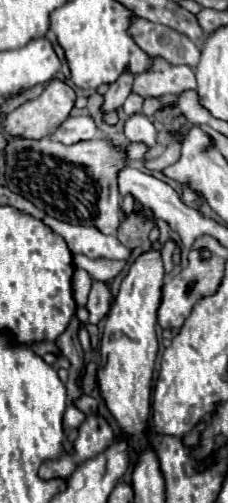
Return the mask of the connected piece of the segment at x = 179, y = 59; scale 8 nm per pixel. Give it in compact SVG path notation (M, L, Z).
M140 17L134 19L130 35L134 35L138 47L142 47L150 57L162 57L170 65L196 67L202 55L198 45L192 43L186 35Z

